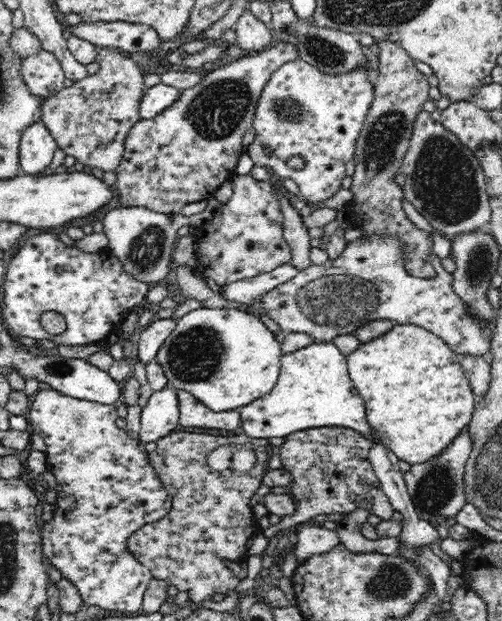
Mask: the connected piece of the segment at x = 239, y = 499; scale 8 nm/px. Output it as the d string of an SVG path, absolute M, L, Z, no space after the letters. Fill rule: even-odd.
M172 431L168 436L156 441L156 448L149 453L149 462L162 481L163 488L168 491L172 499L171 510L156 522L141 526L130 534L126 542L127 550L136 557L146 568L150 569L153 578L165 580L175 586L179 592L189 595L189 602L206 602L215 594L232 593L240 577L232 573L228 567L230 562L242 562L248 554L248 540L252 534L261 532L258 520L252 511L252 496L262 486L262 476L272 456L271 444L268 439L255 439L246 433L238 436L210 435L185 431ZM238 444L254 452L256 466L244 474L233 474L232 471L218 472L208 465L207 457L212 450L220 446Z

